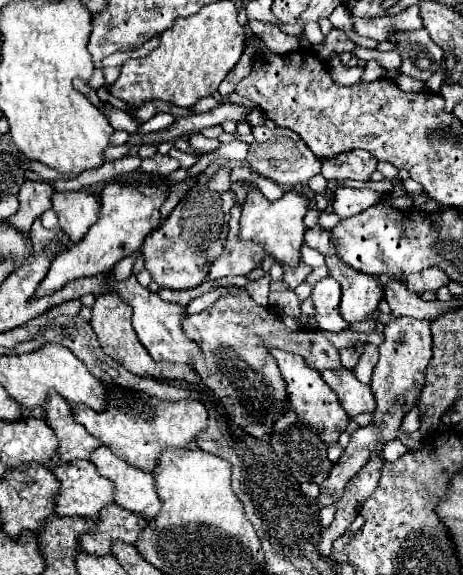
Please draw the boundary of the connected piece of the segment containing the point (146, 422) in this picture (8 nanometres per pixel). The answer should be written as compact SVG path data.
M103 382L103 384L107 386L107 400L105 400L103 412L95 412L83 404L71 404L71 406L75 406L75 408L71 408L71 414L79 424L83 424L87 428L89 434L99 438L103 446L111 448L111 452L115 456L119 456L121 460L125 460L127 464L131 464L135 468L151 472L155 468L159 452L163 448L167 448L167 446L171 446L171 448L197 448L195 436L207 424L207 410L201 402L197 402L197 400L177 400L177 402L161 400L161 398L155 398L155 396L149 396L143 392L129 392L129 390L121 388L119 384L107 384L107 382Z

